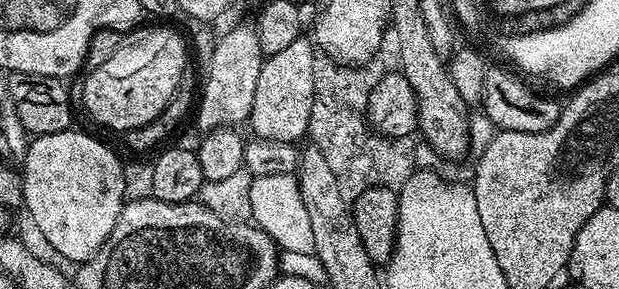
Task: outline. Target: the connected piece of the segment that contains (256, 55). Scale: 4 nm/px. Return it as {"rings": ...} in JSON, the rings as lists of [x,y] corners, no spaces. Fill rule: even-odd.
{"rings":[[[241,23],[238,27],[233,27],[224,36],[218,38],[215,45],[215,53],[211,57],[211,61],[204,68],[205,79],[203,75],[203,86],[199,91],[199,102],[195,107],[195,115],[197,111],[197,127],[201,133],[208,133],[217,130],[219,127],[236,128],[237,123],[244,124],[251,113],[251,105],[255,105],[255,85],[259,85],[259,73],[263,56],[261,46],[259,45],[259,33],[256,26]]]}

